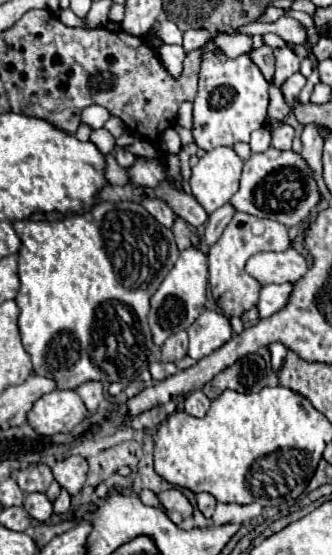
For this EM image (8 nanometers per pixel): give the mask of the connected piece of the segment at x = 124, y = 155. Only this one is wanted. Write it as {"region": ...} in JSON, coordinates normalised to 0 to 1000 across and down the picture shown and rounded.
{"region":[[[349,267],[343,281],[349,281],[349,292],[355,292],[367,303],[380,303],[380,306],[398,303],[398,295],[410,292],[410,281],[392,277],[392,274],[380,274],[380,270],[367,270],[367,267]]]}

